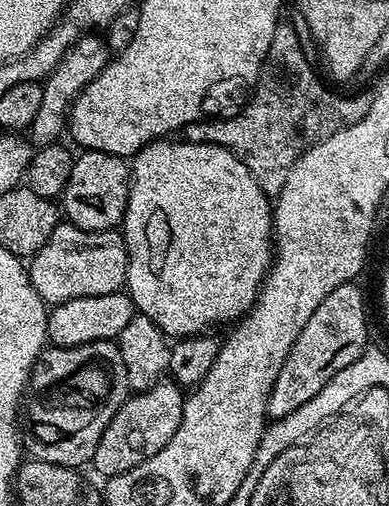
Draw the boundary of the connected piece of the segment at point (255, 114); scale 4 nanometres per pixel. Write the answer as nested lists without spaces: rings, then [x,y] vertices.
[[[280,23],[273,31],[273,43],[269,43],[267,57],[263,60],[259,84],[246,104],[222,119],[189,123],[181,130],[181,137],[189,143],[223,145],[249,167],[263,194],[274,199],[279,196],[281,187],[285,187],[285,179],[289,179],[289,171],[302,153],[317,142],[329,139],[338,129],[365,119],[372,105],[370,96],[342,97],[334,93],[339,91],[331,89],[326,89],[311,70],[311,61],[299,42],[298,31],[287,23]]]

